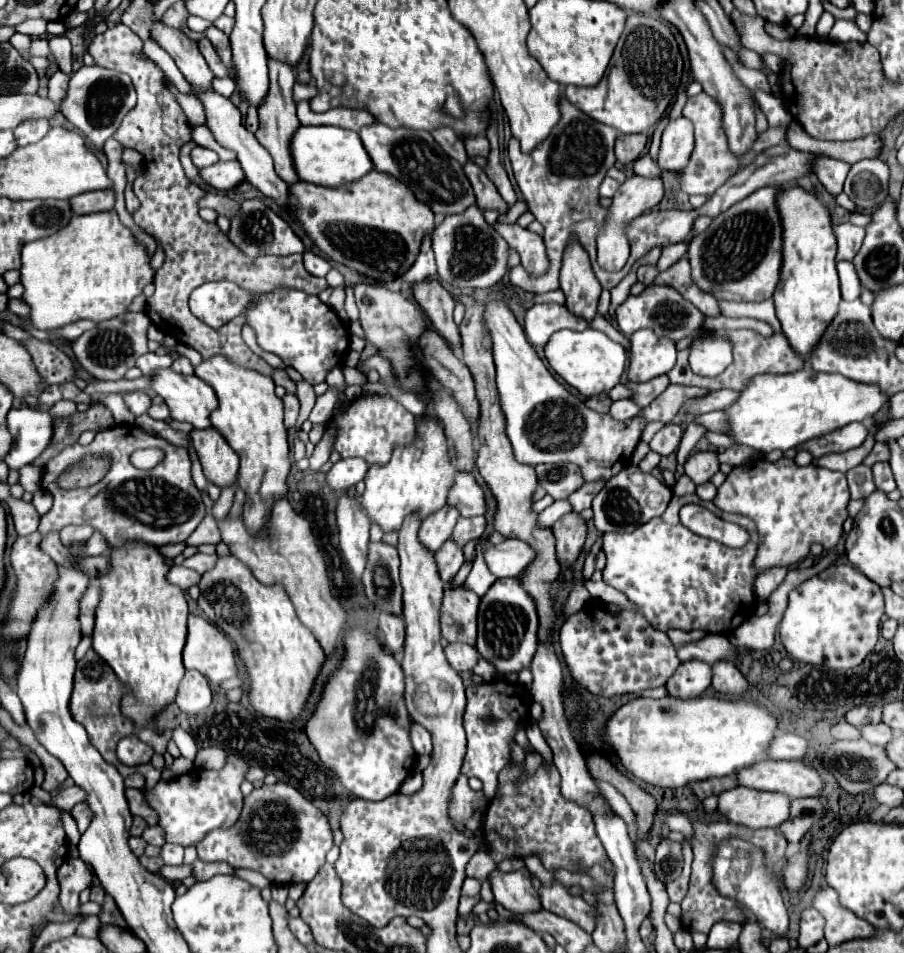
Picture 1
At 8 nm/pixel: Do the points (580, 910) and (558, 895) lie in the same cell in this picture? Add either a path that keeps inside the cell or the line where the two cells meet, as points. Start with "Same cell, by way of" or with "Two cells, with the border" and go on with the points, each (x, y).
Same cell, by way of (575, 914)

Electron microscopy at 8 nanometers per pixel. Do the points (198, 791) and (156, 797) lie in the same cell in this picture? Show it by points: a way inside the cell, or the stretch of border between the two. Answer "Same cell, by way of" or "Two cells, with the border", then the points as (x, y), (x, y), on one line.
Same cell, by way of (177, 793)

